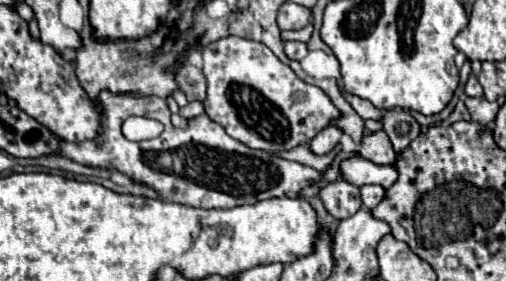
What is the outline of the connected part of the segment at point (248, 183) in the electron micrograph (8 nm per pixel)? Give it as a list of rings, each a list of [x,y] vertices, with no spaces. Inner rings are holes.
[[[101,92],[101,102],[105,104],[105,114],[101,116],[101,132],[95,140],[85,142],[63,142],[61,156],[89,166],[107,166],[117,172],[127,174],[133,180],[145,182],[161,194],[167,202],[179,202],[193,208],[235,208],[243,204],[255,204],[273,196],[299,194],[309,184],[319,182],[323,172],[303,166],[299,162],[283,160],[271,152],[251,150],[245,144],[233,140],[217,122],[207,114],[197,116],[183,128],[171,126],[171,112],[165,100],[147,96],[117,96],[111,92]],[[129,116],[141,116],[161,122],[165,128],[157,138],[131,142],[121,134],[121,124]]]

